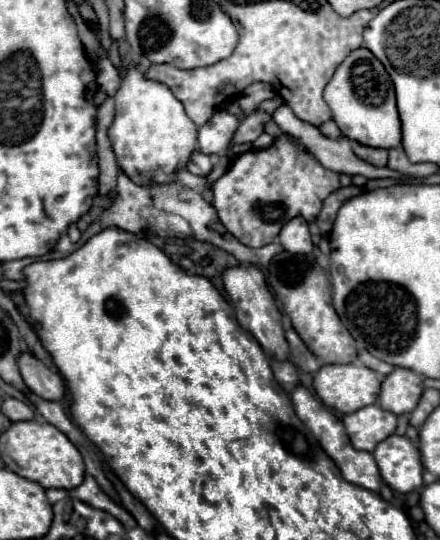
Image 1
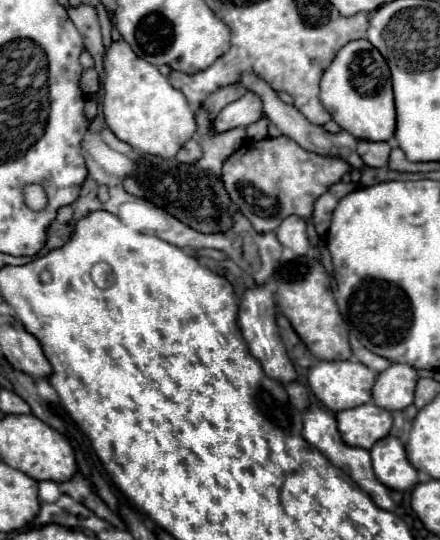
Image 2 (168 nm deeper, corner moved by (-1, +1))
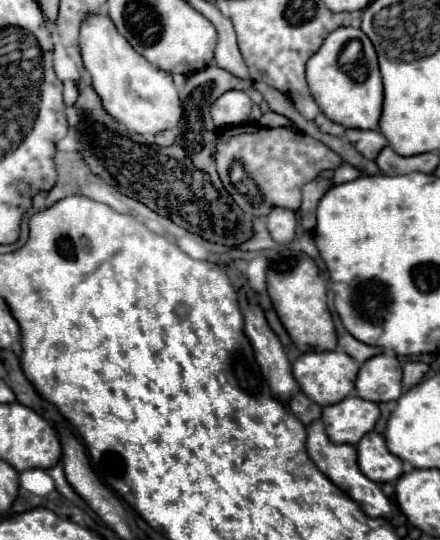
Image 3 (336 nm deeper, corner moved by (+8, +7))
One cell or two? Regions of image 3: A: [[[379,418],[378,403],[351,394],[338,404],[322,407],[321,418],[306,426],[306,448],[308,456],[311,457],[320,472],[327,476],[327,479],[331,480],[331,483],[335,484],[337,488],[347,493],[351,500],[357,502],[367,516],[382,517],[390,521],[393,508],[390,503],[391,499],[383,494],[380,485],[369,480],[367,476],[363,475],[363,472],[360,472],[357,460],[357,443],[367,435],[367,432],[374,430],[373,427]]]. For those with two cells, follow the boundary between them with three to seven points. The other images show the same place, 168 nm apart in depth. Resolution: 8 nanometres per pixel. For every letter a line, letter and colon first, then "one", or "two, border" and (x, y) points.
A: two, border (320, 418), (326, 435), (334, 443), (351, 443), (355, 445)

